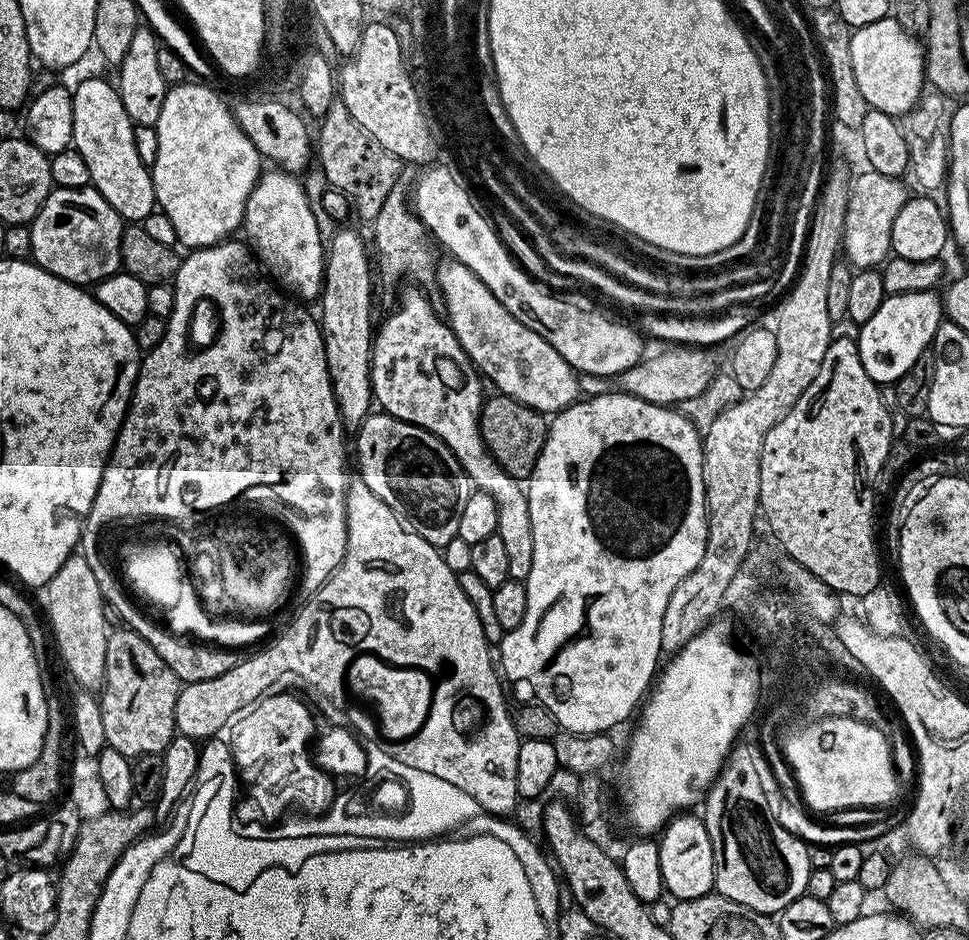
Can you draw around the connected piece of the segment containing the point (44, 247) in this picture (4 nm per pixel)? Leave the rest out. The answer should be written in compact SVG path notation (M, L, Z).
M53 187L30 227L31 259L40 268L66 282L94 286L98 281L121 271L120 247L126 224L94 187Z

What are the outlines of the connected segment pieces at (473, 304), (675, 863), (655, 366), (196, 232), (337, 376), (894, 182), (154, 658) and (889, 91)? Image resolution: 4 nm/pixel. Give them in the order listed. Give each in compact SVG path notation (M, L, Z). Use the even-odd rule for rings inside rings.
M441 259L436 265L436 286L439 295L444 295L443 311L462 350L466 350L481 377L489 385L492 383L499 395L514 398L535 412L545 414L561 412L577 403L581 393L576 369L568 365L566 358L562 358L542 334L534 334L530 326L522 326L522 322L494 298L474 270L460 260Z
M692 814L673 815L658 836L664 887L673 901L702 898L716 886L716 863L710 834L699 815L688 815Z
M672 346L658 358L640 359L630 370L621 372L618 377L619 391L642 398L651 404L678 406L690 398L696 398L710 386L714 368L711 351L700 346Z
M185 82L182 84L174 84L169 87L166 98L162 102L162 114L158 114L158 122L155 124L156 133L158 134L158 158L154 158L154 162L150 166L152 173L152 185L156 191L156 203L159 211L166 214L166 218L170 218L170 222L174 222L174 234L177 241L182 245L185 244L185 249L195 250L198 248L209 248L215 244L221 244L223 240L229 239L233 235L232 232L241 227L244 222L244 211L246 210L246 202L250 198L250 194L254 190L254 186L260 181L262 175L262 157L259 150L254 146L254 142L250 142L250 138L246 138L246 134L238 126L233 109L228 108L228 104L215 92L214 89L208 88L204 82Z
M341 227L336 230L327 241L326 244L326 259L324 261L324 286L318 297L318 305L320 304L320 312L318 311L318 323L320 326L320 332L324 336L324 349L326 350L326 366L330 370L330 382L332 383L332 389L334 390L334 398L338 402L338 410L340 411L340 417L344 423L345 429L356 430L359 429L360 423L366 419L367 416L373 411L374 397L372 395L372 337L374 335L374 320L372 324L372 276L374 280L374 268L368 265L368 258L370 262L370 248L364 240L355 232L352 228Z
M864 170L860 177L851 181L844 223L843 255L853 269L879 269L892 252L892 231L898 210L910 199L910 188L903 179ZM908 187L908 188L907 188Z
M127 626L109 631L103 687L98 692L107 747L129 758L164 754L176 731L176 707L182 682L158 658L158 650Z
M885 18L855 29L850 42L850 62L854 66L854 82L858 82L862 98L868 103L869 108L882 110L882 114L890 114L897 118L905 116L926 91L924 49L921 41L894 19Z

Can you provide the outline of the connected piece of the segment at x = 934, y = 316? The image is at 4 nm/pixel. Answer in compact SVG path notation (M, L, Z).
M935 291L915 292L901 296L885 295L882 306L870 317L870 322L859 325L856 345L866 366L866 374L878 386L892 386L920 356L929 351L938 326L945 319L941 297Z

